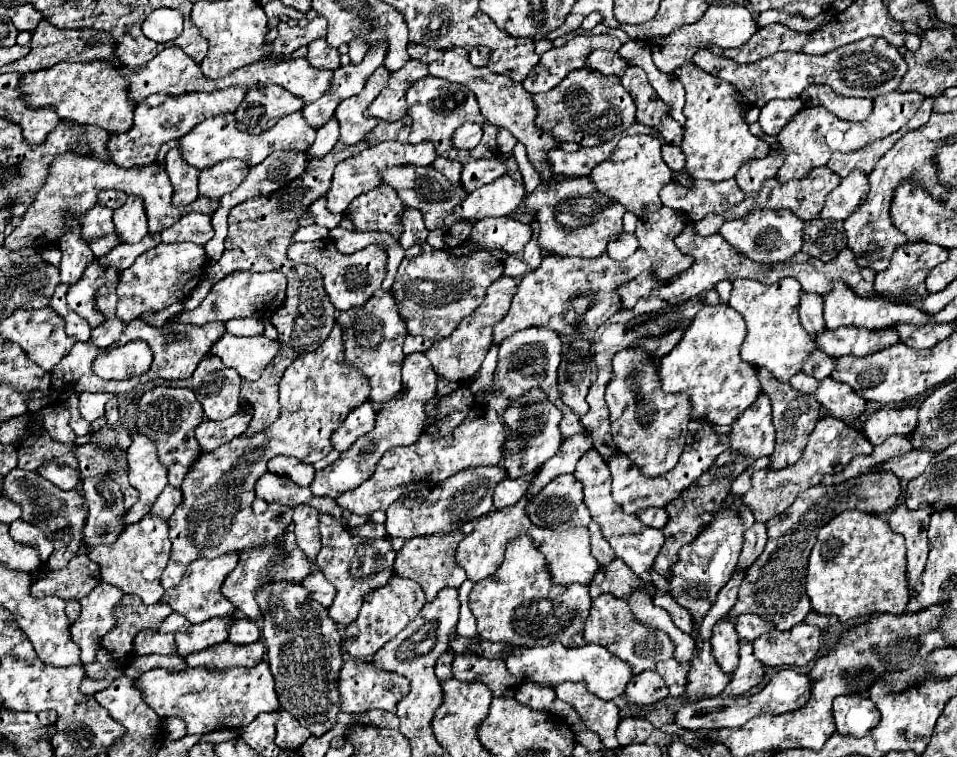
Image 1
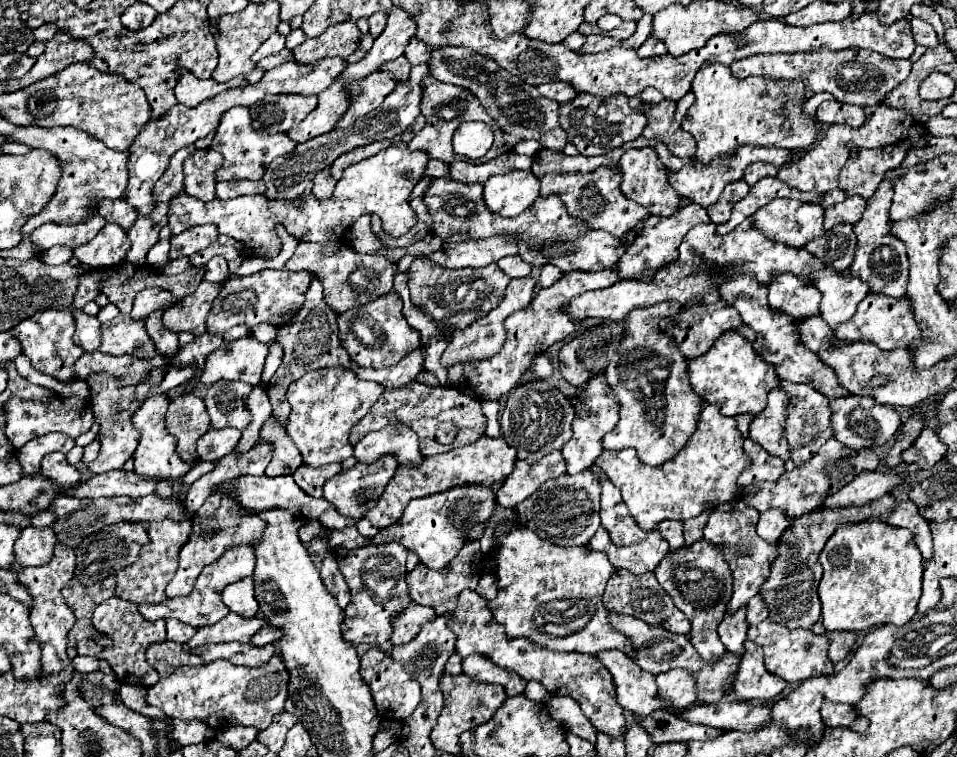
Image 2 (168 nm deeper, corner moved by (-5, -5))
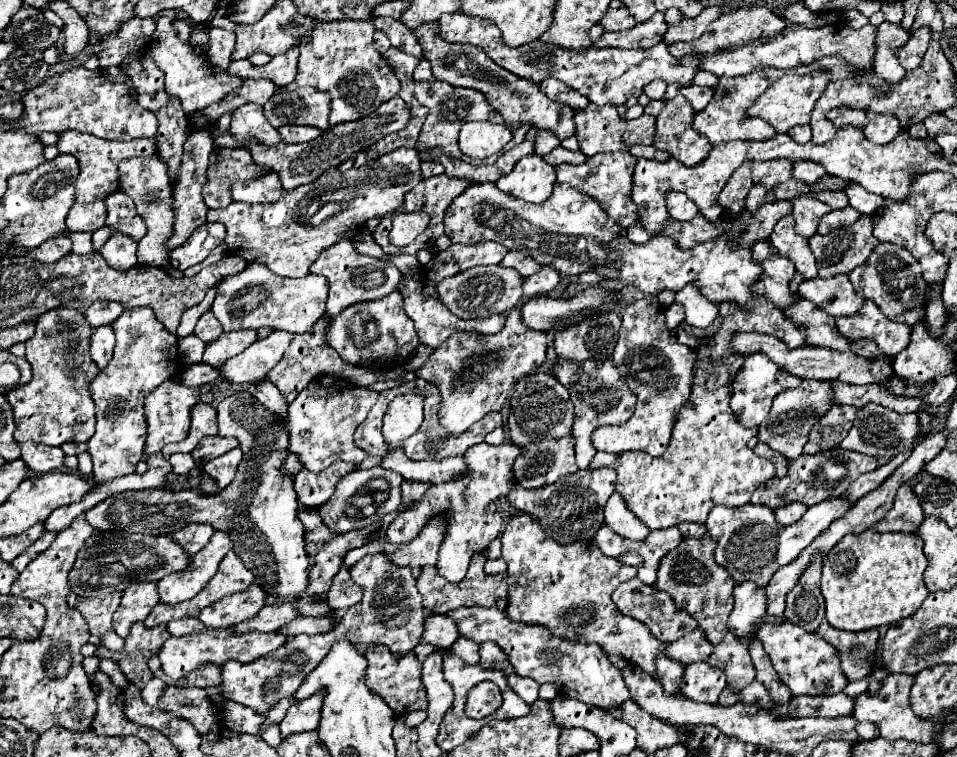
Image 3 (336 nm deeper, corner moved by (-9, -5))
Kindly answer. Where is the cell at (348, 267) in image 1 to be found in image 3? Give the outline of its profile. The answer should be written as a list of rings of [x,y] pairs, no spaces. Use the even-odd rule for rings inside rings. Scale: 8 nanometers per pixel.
[[[338,240],[336,244],[324,248],[324,252],[320,252],[320,256],[312,262],[310,272],[314,274],[322,274],[328,278],[328,302],[326,302],[326,316],[338,316],[344,308],[358,304],[358,302],[366,302],[366,300],[378,300],[388,296],[390,292],[394,292],[402,280],[402,274],[396,266],[380,260],[380,258],[372,258],[372,256],[364,256],[358,254],[356,248],[352,246],[350,240]]]

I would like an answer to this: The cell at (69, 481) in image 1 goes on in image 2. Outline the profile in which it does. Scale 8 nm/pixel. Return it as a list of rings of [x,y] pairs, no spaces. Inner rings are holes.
[[[52,452],[44,456],[40,472],[50,480],[56,480],[56,484],[78,484],[80,480],[78,470],[66,462],[66,456],[62,452]]]

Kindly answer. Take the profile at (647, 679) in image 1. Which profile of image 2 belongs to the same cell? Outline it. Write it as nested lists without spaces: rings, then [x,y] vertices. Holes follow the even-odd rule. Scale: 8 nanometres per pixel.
[[[668,670],[656,676],[660,698],[668,700],[672,708],[688,708],[696,704],[696,678],[688,670]]]

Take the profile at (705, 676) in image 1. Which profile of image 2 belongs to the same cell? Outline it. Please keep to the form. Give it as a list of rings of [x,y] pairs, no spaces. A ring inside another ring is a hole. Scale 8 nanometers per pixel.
[[[706,540],[682,546],[664,556],[664,560],[654,570],[654,576],[670,594],[676,608],[680,608],[688,616],[692,624],[690,642],[694,644],[698,654],[704,660],[722,656],[726,648],[718,638],[718,624],[724,618],[726,606],[732,596],[732,572],[728,564],[724,564],[720,548],[714,548],[714,544],[706,544]]]

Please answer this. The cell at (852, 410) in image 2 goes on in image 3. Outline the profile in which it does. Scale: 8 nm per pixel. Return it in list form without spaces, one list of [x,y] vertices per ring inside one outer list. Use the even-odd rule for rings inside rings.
[[[866,404],[864,408],[858,410],[854,426],[850,428],[848,436],[842,440],[840,448],[856,450],[856,452],[862,452],[862,454],[868,454],[868,456],[888,460],[888,458],[912,448],[912,442],[914,442],[916,436],[920,436],[916,414],[898,414],[898,412],[888,410],[884,406]]]

